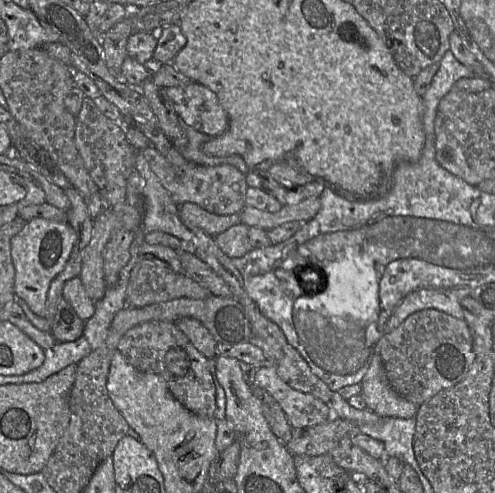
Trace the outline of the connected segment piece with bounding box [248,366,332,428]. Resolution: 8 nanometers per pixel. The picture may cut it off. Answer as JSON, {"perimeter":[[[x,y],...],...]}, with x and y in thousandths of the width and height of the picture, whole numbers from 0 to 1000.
{"perimeter":[[[554,744],[503,748],[501,775],[535,789],[566,819],[590,868],[620,868],[661,854],[669,832],[659,817],[576,777]]]}

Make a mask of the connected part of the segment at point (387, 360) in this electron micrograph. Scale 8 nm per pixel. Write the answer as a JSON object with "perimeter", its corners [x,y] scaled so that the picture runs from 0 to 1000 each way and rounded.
{"perimeter":[[[875,627],[826,641],[806,663],[770,684],[752,716],[756,712],[772,728],[788,783],[840,824],[933,773],[958,732],[954,680],[941,651]]]}

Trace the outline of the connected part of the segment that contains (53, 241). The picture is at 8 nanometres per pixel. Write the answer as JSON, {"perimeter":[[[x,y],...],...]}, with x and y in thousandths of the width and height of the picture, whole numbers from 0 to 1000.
{"perimeter":[[[73,442],[22,487],[22,521],[30,546],[32,609],[48,611],[63,631],[91,645],[103,574],[129,548],[156,493],[156,475],[135,450]]]}

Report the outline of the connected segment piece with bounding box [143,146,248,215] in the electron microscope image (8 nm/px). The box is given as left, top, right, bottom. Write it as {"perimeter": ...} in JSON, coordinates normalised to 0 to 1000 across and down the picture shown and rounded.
{"perimeter":[[[307,296],[289,302],[289,314],[325,373],[360,416],[384,410],[438,436],[479,434],[495,420],[495,396],[501,383],[497,353],[479,339],[463,333],[412,337],[378,325],[368,337],[349,337]]]}

